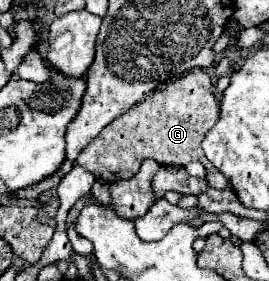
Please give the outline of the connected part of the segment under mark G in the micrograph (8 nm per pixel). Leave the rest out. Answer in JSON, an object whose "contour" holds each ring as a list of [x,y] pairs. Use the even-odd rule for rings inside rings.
{"contour":[[[192,69],[174,83],[162,85],[152,91],[146,101],[136,105],[120,119],[114,119],[92,139],[88,147],[84,147],[75,162],[96,175],[96,179],[102,179],[104,183],[114,183],[132,177],[140,169],[144,159],[154,159],[160,165],[176,167],[184,167],[190,161],[200,161],[206,167],[208,183],[216,189],[226,189],[228,179],[212,163],[208,163],[200,147],[206,133],[216,125],[218,115],[220,101],[214,95],[210,75],[202,69]]]}

